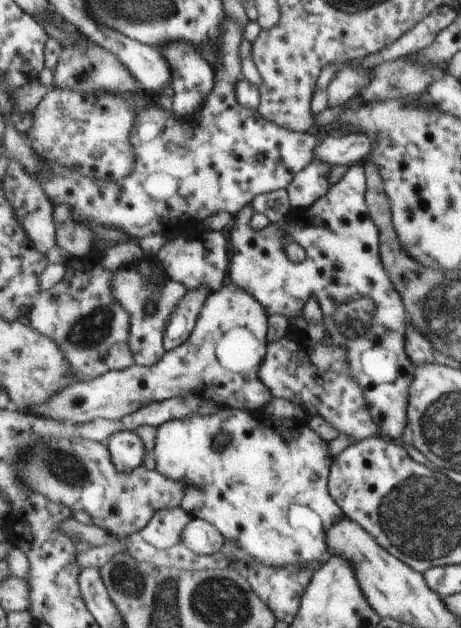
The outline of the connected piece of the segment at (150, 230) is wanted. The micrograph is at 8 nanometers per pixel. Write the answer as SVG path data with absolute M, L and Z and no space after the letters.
M225 16L225 23L221 28L221 33L217 38L217 67L215 68L215 87L212 92L206 97L205 103L201 106L201 109L192 117L181 117L178 116L172 109L166 110L157 103L149 106L147 109L142 109L136 113L133 134L131 136L131 145L133 146L133 151L135 154L134 170L132 174L129 174L122 183L117 183L116 181L105 181L102 179L97 179L96 177L89 177L79 173L76 169L68 168L66 165L61 165L57 162L50 162L48 159L42 158L44 160L43 169L41 170L41 183L43 184L44 190L47 196L53 202L55 206L58 204L68 204L71 208L71 217L79 223L84 223L85 225L92 225L94 222L100 225L109 225L110 227L117 228L129 237L133 237L137 240L143 239L148 234L161 234L164 235L164 220L166 222L192 222L192 220L206 220L208 216L212 216L215 212L220 212L224 210L233 216L237 216L242 208L246 207L247 204L253 202L258 195L262 193L274 192L280 189L287 189L290 183L297 178L300 172L304 171L306 167L310 166L315 159L315 151L317 147L321 144L318 135L313 132L300 132L294 129L276 124L274 121L266 120L258 110L248 108L243 105L241 101L237 99L237 84L242 78L242 60L241 55L241 44L244 40L244 26L230 18L230 16Z

